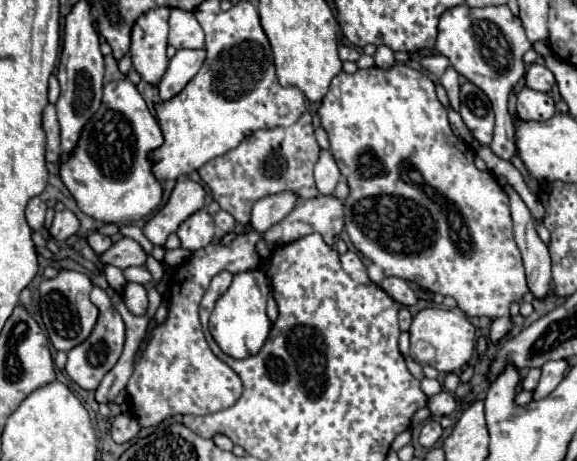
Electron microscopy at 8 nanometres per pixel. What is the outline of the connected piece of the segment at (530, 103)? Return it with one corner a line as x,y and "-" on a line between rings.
523,87
517,93
517,115
521,121
547,121
555,115
553,99
547,93

